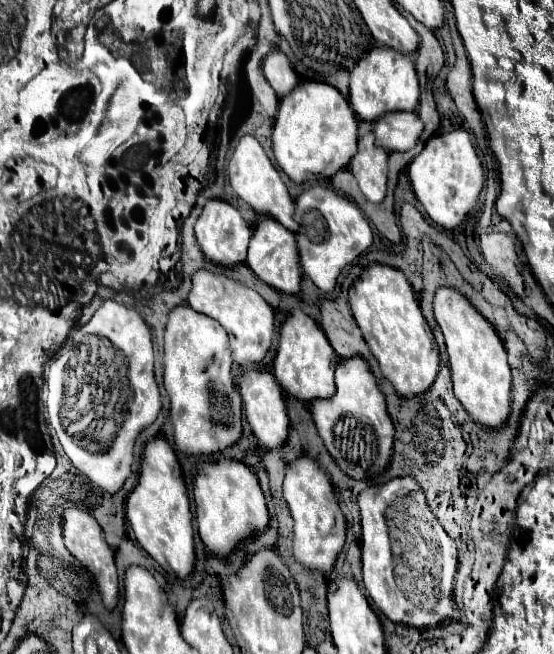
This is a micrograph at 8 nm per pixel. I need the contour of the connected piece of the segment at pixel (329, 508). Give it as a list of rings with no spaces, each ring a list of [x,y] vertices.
[[[302,454],[286,466],[284,478],[284,500],[288,502],[290,514],[294,518],[294,534],[292,534],[292,550],[298,562],[302,562],[310,570],[318,570],[328,574],[334,568],[334,562],[346,540],[346,520],[338,506],[334,488],[326,472],[318,466],[316,460]]]

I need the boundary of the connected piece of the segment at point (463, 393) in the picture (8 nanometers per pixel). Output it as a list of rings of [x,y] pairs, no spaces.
[[[442,286],[434,296],[434,316],[448,348],[448,364],[452,370],[454,394],[466,406],[468,414],[488,428],[498,428],[510,414],[512,374],[506,358],[506,348],[492,324],[468,302],[462,292]]]

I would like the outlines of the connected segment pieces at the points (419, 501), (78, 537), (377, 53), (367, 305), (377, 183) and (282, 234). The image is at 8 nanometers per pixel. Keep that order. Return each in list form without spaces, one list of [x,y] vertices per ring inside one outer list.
[[[402,476],[360,492],[362,572],[364,586],[374,604],[392,622],[430,628],[450,618],[460,618],[452,596],[458,552],[454,540],[428,508],[422,488],[416,484],[414,478]]]
[[[76,506],[66,508],[64,510],[64,518],[62,518],[62,536],[64,536],[64,544],[66,544],[68,552],[84,568],[88,568],[94,574],[94,578],[96,578],[96,582],[100,586],[104,604],[108,608],[114,608],[116,602],[118,602],[118,574],[116,574],[116,566],[114,566],[114,550],[106,544],[104,532],[102,532],[100,524],[96,522],[96,518],[90,516],[88,512],[76,508]]]
[[[372,48],[368,50],[360,62],[350,72],[350,106],[358,114],[358,118],[374,122],[380,114],[396,112],[396,110],[414,110],[418,106],[420,86],[414,64],[408,56],[392,48]]]
[[[370,264],[364,268],[352,290],[352,314],[372,354],[378,358],[382,374],[394,384],[400,396],[416,396],[428,390],[438,374],[438,346],[406,276],[392,266]]]
[[[372,132],[358,140],[358,152],[350,160],[350,172],[356,176],[360,190],[370,202],[382,202],[386,196],[386,160],[388,152],[376,146]]]
[[[260,216],[258,224],[254,226],[250,248],[248,248],[248,258],[246,264],[254,270],[254,274],[264,280],[268,286],[286,292],[286,294],[298,294],[300,292],[300,264],[298,264],[298,250],[296,250],[296,238],[294,234],[284,228],[278,220],[270,216]]]

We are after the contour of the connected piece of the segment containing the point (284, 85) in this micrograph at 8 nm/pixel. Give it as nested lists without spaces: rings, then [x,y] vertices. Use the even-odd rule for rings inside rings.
[[[278,48],[268,52],[268,56],[264,58],[262,72],[280,98],[290,94],[292,88],[298,84],[298,74],[294,72],[288,56]]]

